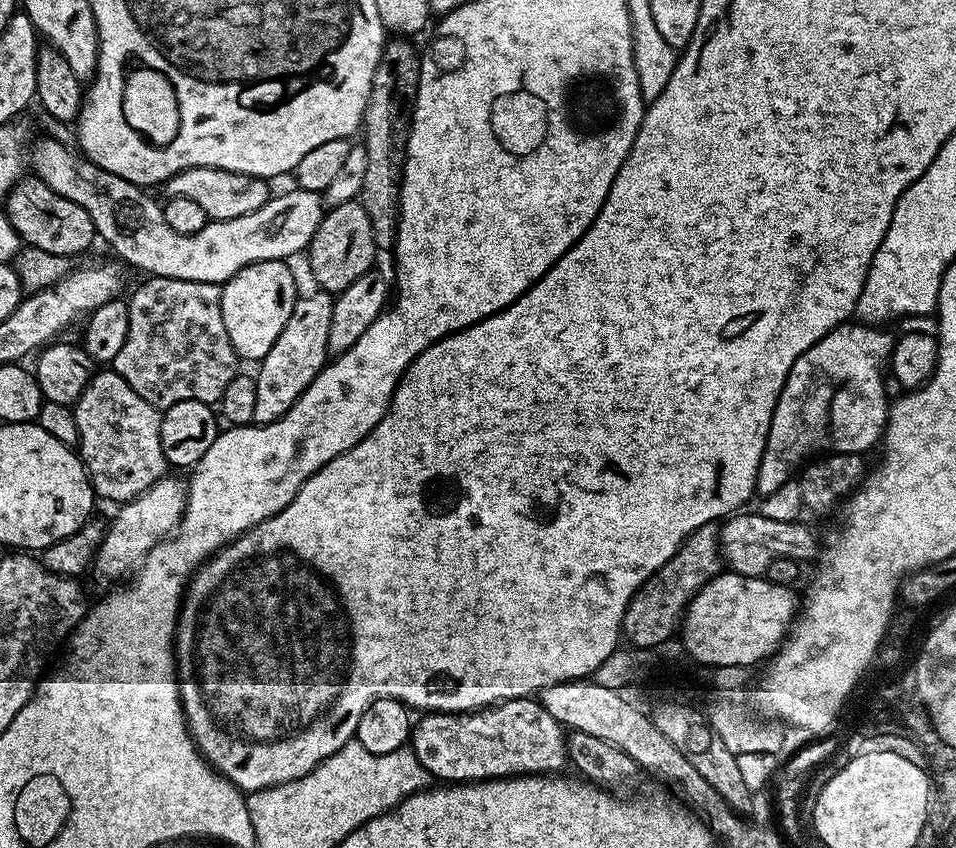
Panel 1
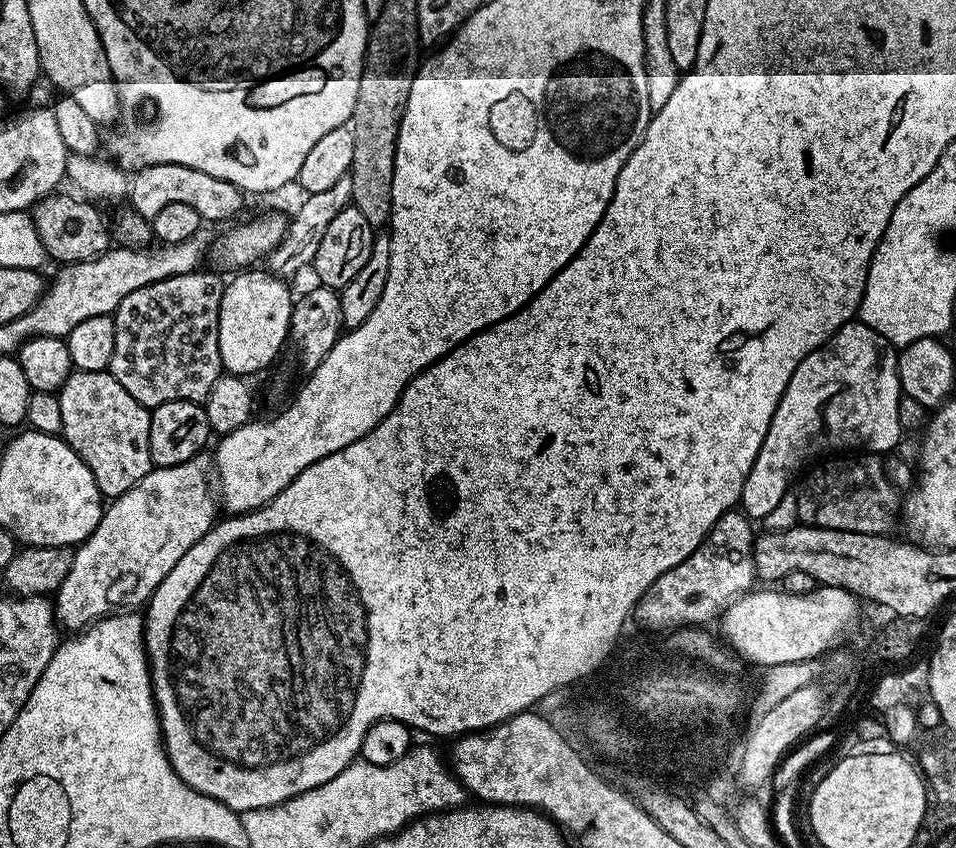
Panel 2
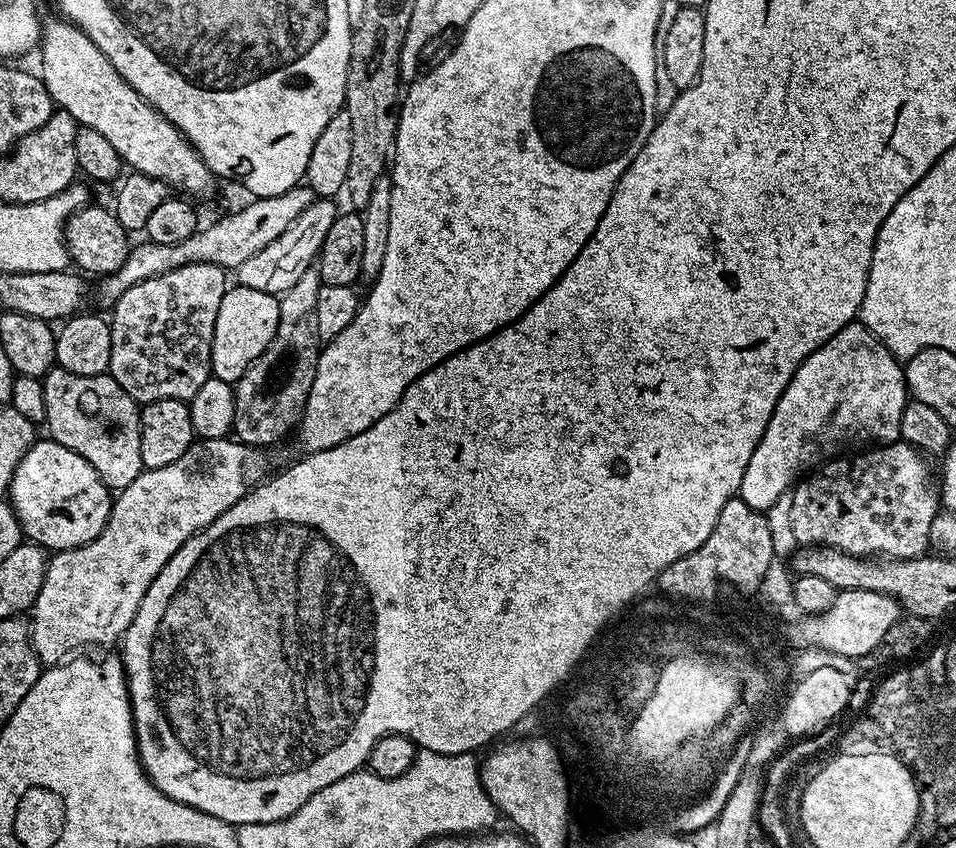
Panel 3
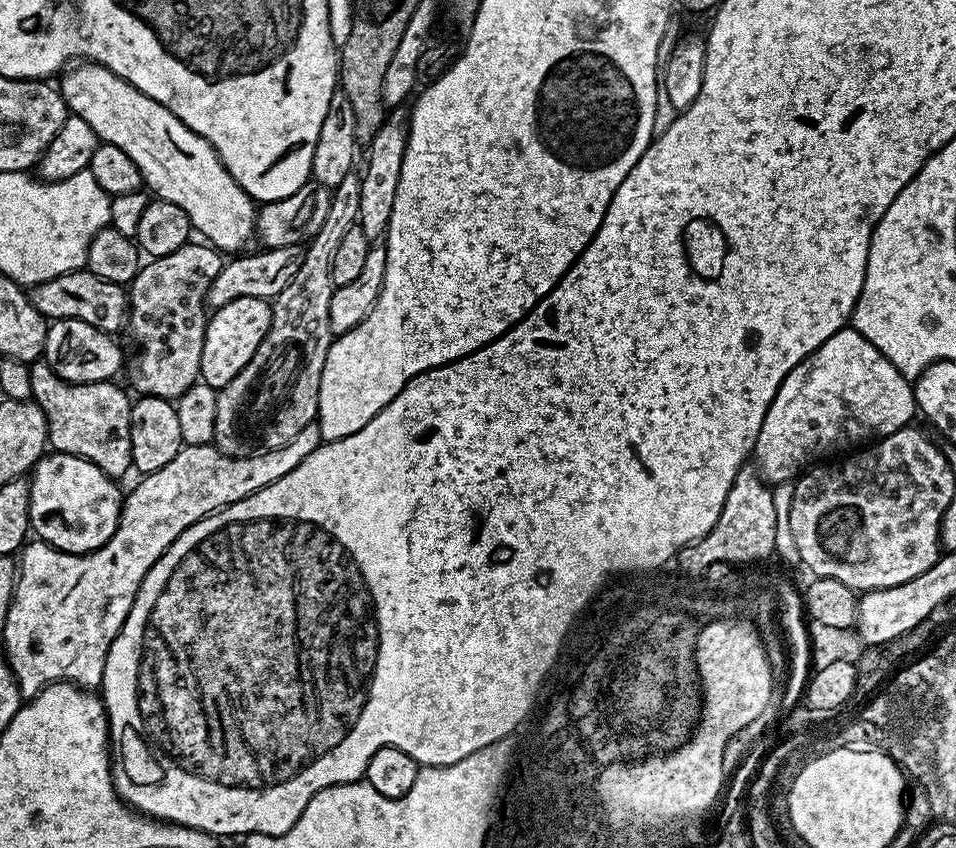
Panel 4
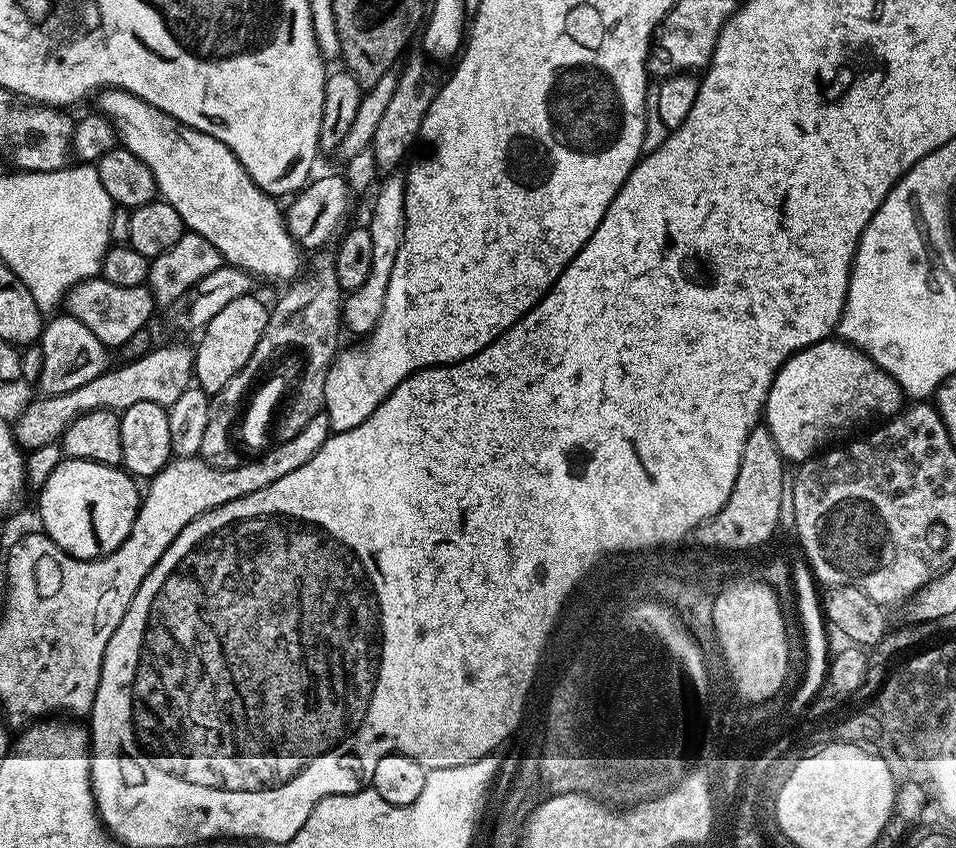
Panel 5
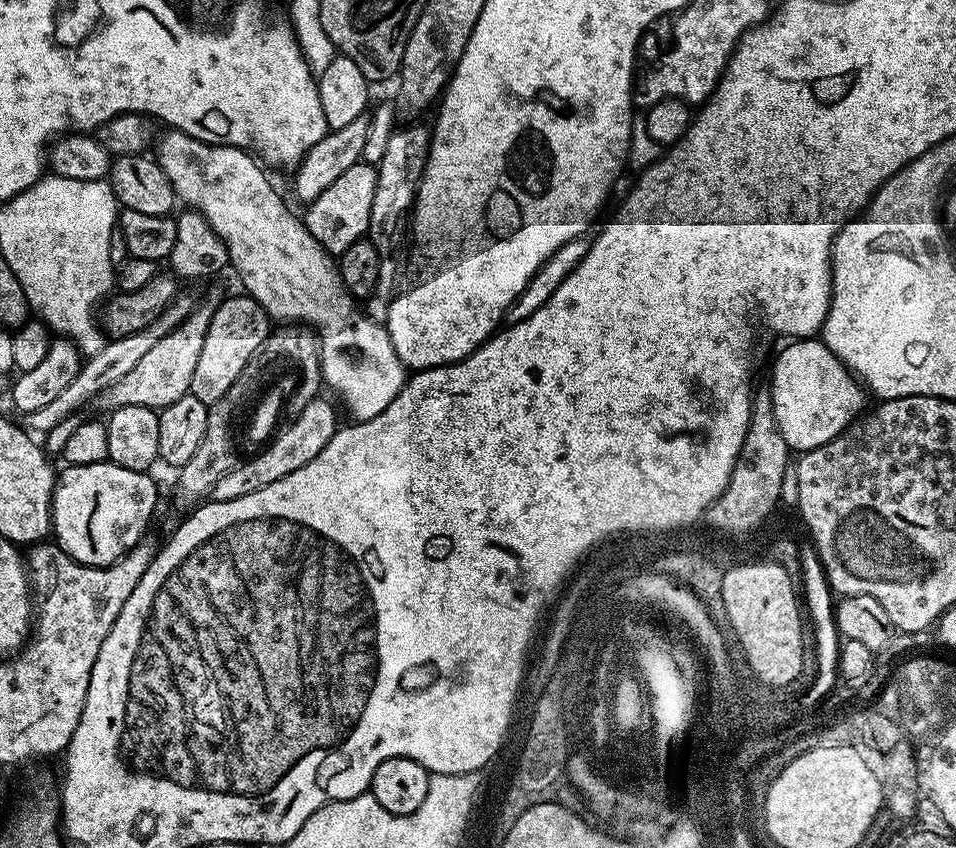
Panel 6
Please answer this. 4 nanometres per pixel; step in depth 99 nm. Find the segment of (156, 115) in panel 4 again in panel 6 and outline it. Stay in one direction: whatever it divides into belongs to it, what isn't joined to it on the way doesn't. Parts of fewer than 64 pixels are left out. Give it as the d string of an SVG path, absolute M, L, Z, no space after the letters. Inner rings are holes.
M168 130L165 133L160 145L159 140L155 145L154 158L162 166L166 178L170 178L177 201L202 213L218 238L224 240L231 267L236 267L244 283L243 291L259 302L269 321L307 325L314 329L320 346L320 379L336 391L335 399L342 408L344 403L353 421L369 420L382 414L382 410L386 410L386 406L390 406L402 390L406 369L394 350L394 342L390 342L387 327L371 320L361 309L360 312L356 309L358 301L342 282L337 257L324 249L318 238L305 228L303 219L284 205L283 198L276 193L275 186L263 172L265 169L261 161L251 151L232 148L228 144L207 144L187 136L185 132Z

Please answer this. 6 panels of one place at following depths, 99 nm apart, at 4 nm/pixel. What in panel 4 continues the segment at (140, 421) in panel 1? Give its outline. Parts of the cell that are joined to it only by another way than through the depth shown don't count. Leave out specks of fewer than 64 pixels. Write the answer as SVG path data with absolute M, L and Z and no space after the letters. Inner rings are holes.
M43 358L30 365L32 399L46 414L51 451L74 454L94 462L107 476L121 478L132 468L130 414L132 400L112 380L93 384L67 384Z

